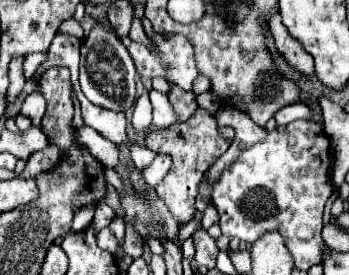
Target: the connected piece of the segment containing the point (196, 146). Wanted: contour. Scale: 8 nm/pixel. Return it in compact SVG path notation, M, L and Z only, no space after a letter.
M197 107L197 111L185 123L175 123L167 129L149 129L145 133L145 143L151 151L169 153L173 157L171 173L163 179L163 183L155 191L167 203L167 207L171 209L171 213L177 217L179 223L189 221L195 213L195 197L199 193L199 183L205 171L215 163L215 159L219 159L229 149L231 141L223 139L217 133L215 115L203 107Z

